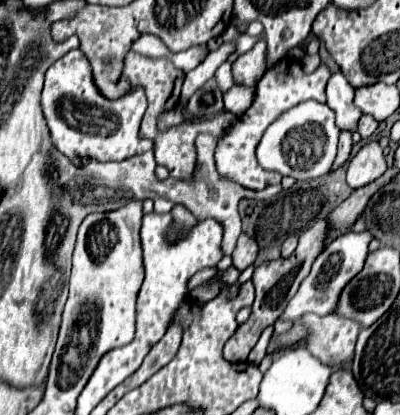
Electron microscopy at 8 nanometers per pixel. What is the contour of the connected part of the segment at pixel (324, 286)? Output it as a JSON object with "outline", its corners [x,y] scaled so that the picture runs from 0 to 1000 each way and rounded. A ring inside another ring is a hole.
{"outline":[[[865,559],[865,564],[850,564],[780,636],[780,651],[775,660],[755,675],[740,713],[720,728],[715,747],[705,752],[700,766],[710,771],[745,771],[755,757],[765,752],[785,752],[795,761],[815,761],[835,747],[835,733],[845,723],[845,704],[860,694],[860,684],[870,684],[910,641],[910,627],[915,627],[915,612],[920,612],[920,588],[925,588],[930,569],[925,559]]]}

